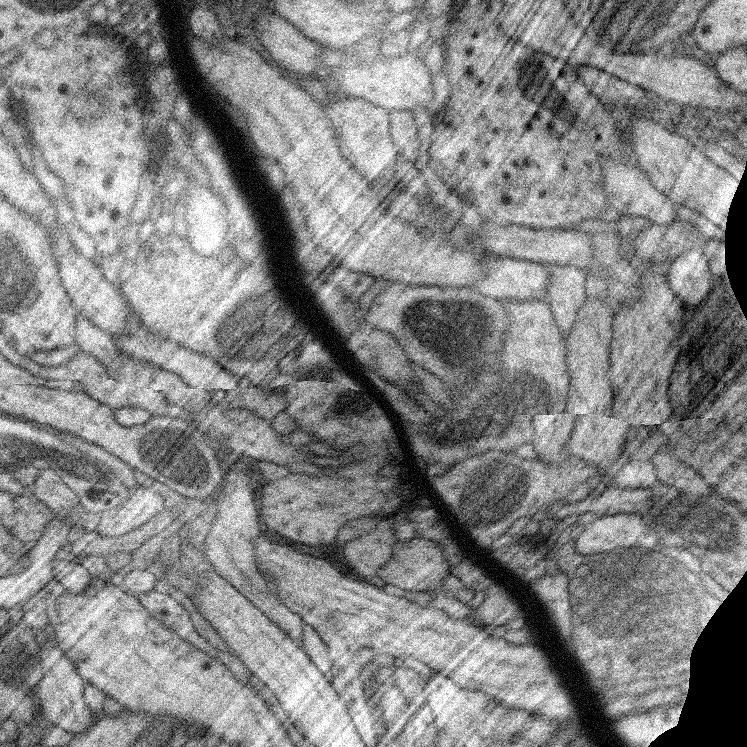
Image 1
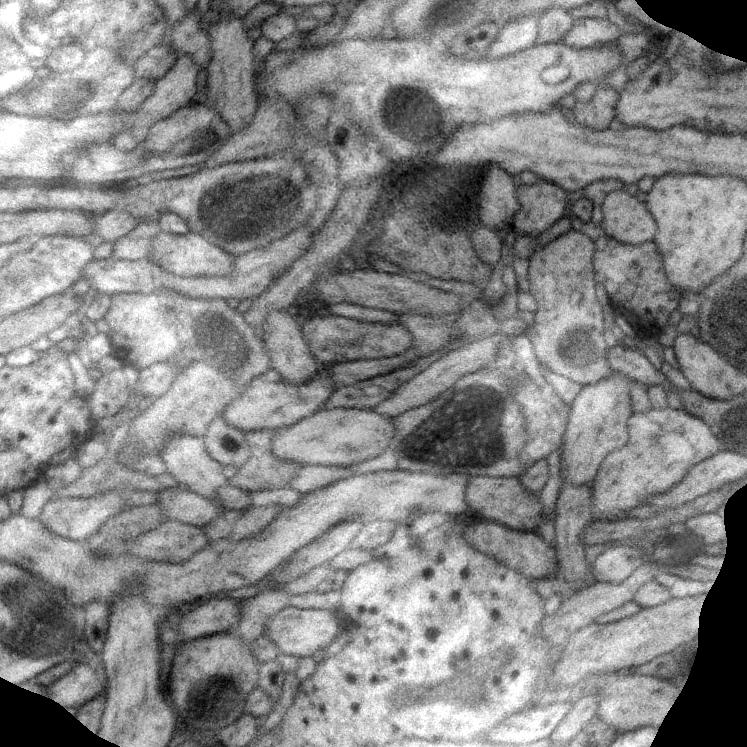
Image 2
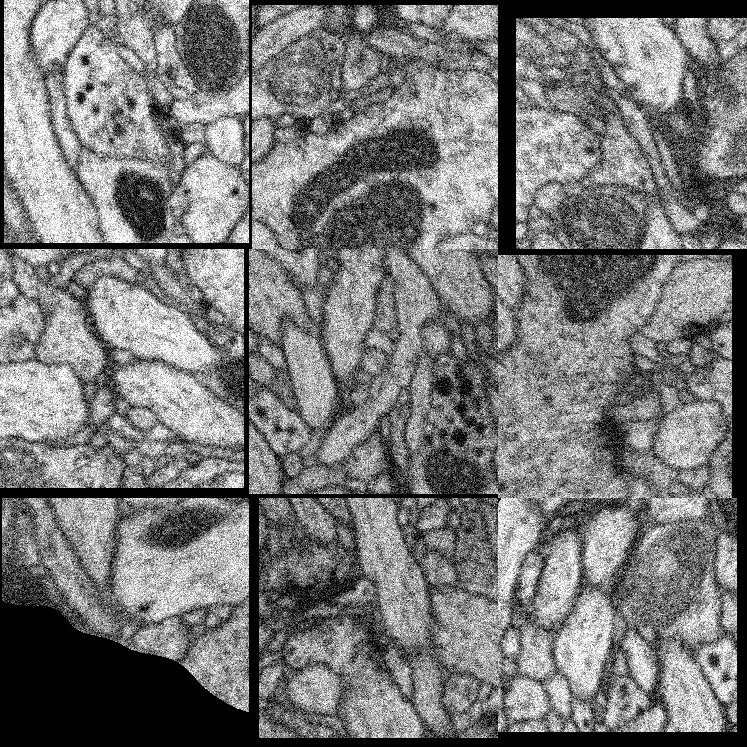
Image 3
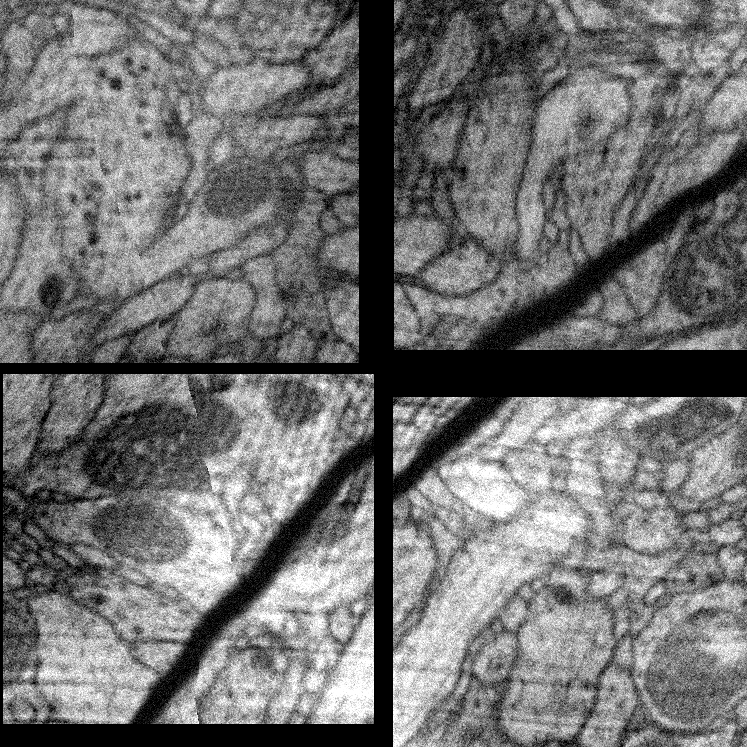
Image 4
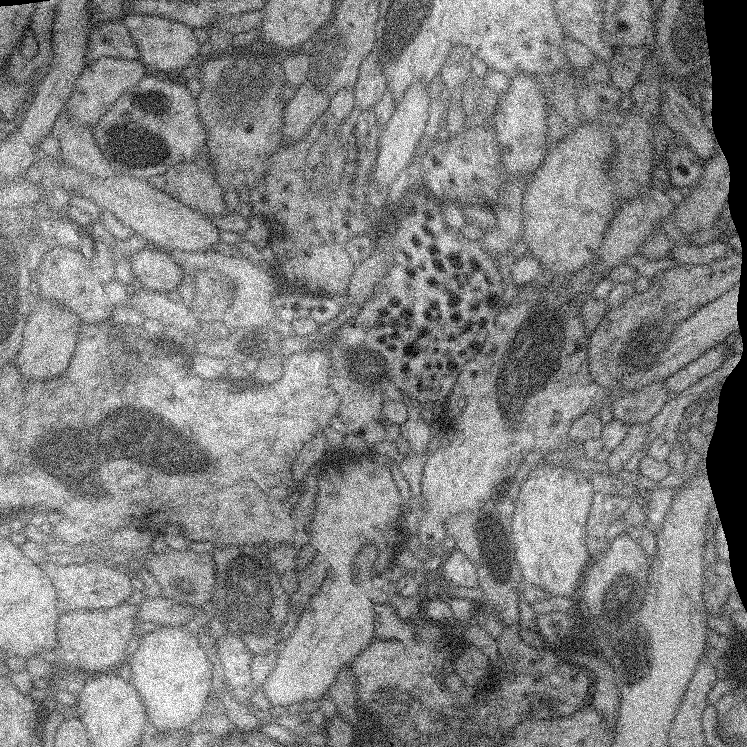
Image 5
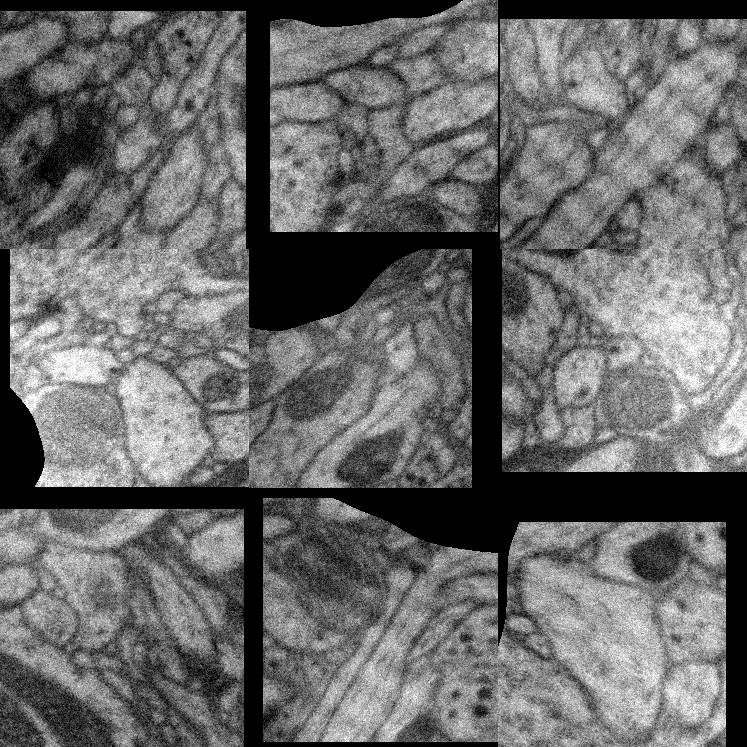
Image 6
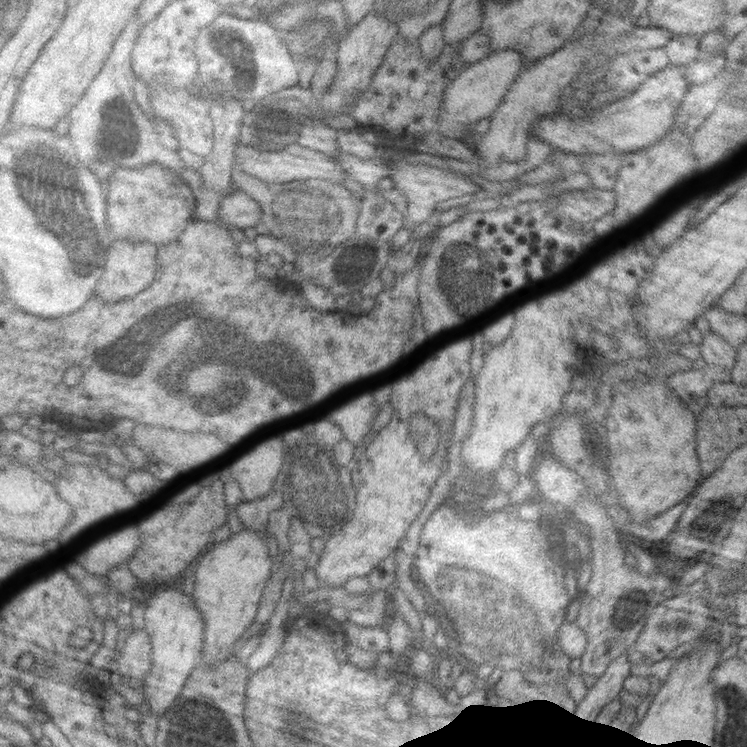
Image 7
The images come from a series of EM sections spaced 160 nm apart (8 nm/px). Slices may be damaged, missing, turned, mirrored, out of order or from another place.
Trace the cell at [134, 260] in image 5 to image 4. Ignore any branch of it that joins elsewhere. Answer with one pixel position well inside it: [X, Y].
[163, 301]

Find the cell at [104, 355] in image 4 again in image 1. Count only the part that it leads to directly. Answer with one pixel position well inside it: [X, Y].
[566, 287]

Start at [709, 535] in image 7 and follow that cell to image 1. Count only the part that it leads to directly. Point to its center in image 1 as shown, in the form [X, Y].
[61, 690]

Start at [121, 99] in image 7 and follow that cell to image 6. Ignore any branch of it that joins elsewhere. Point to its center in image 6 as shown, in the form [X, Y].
[649, 552]

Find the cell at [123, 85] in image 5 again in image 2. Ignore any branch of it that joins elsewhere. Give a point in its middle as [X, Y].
[440, 644]

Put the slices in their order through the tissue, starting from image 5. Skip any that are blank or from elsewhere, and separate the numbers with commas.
5, 7, 3, 6, 4, 1, 2

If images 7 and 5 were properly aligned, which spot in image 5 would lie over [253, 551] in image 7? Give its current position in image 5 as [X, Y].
[182, 664]

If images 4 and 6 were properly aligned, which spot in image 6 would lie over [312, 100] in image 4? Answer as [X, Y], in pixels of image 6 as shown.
[477, 135]

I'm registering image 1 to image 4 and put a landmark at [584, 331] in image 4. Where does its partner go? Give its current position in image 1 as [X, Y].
[48, 396]

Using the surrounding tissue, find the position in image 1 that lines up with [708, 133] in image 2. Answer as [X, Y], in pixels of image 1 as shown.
[550, 705]

